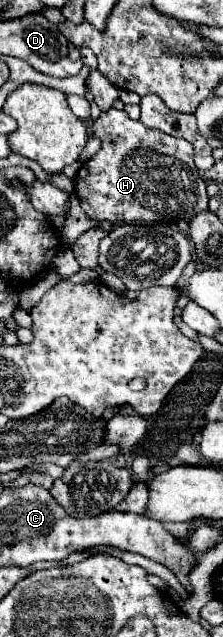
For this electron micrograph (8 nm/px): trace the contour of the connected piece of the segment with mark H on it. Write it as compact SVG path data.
M109 109L93 121L93 135L101 139L101 149L83 163L73 179L75 195L89 219L111 221L113 225L123 225L123 221L179 223L207 209L205 181L195 169L189 141L149 129L117 109Z

